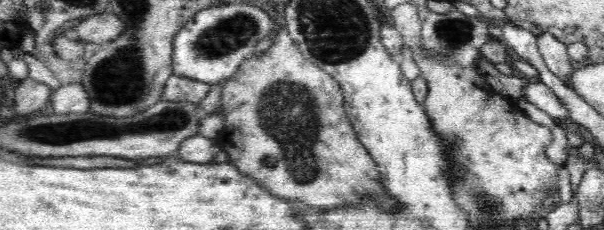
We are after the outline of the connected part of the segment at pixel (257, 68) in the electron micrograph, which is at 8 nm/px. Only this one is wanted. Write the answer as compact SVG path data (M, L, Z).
M284 26L273 41L266 56L244 59L234 76L224 81L219 90L219 100L226 114L226 130L222 133L228 136L226 142L232 146L232 150L228 150L230 160L234 162L232 166L242 177L252 179L260 189L266 189L272 197L306 208L330 210L342 204L358 204L368 194L377 194L387 208L394 208L394 201L388 199L378 183L374 159L357 139L346 117L339 82L301 53Z

